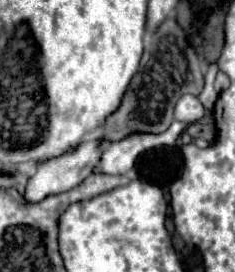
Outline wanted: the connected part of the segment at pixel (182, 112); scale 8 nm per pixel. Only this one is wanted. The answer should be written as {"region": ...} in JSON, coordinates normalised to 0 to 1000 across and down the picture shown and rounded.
{"region":[[[779,349],[753,371],[753,393],[745,393],[745,438],[753,445],[838,452],[864,430],[864,415],[872,415],[872,401],[864,401],[847,357],[830,357],[830,349]]]}

